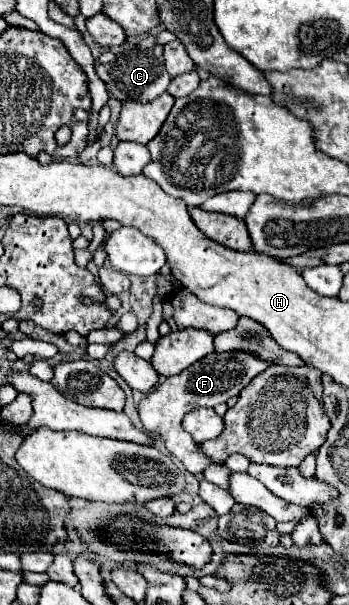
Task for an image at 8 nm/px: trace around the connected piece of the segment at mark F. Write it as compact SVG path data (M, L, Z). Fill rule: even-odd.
M213 352L209 356L205 356L205 360L199 360L197 364L189 366L187 370L165 378L161 384L155 386L155 392L147 394L139 406L139 418L143 422L143 428L147 430L147 434L159 436L163 438L167 450L171 452L171 456L179 458L183 462L183 466L195 474L195 472L203 472L211 462L201 454L201 450L197 448L197 444L193 442L193 438L189 434L185 434L183 426L181 426L181 418L199 408L199 406L207 406L213 408L221 402L227 402L231 396L237 396L259 372L263 372L269 364L259 360L253 354L245 354L245 352Z

